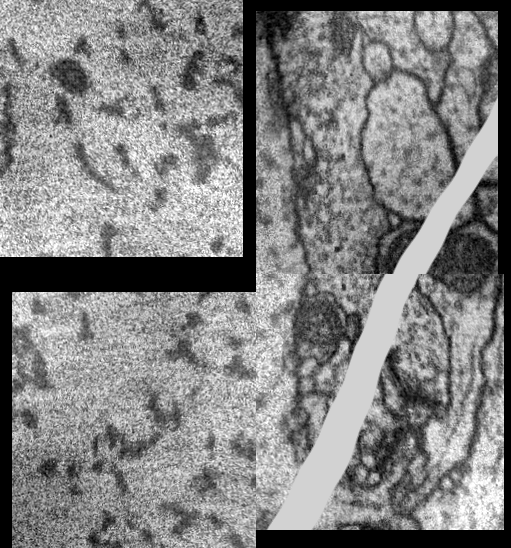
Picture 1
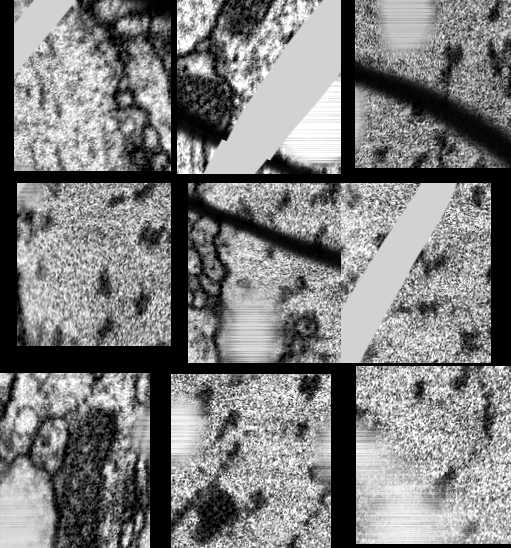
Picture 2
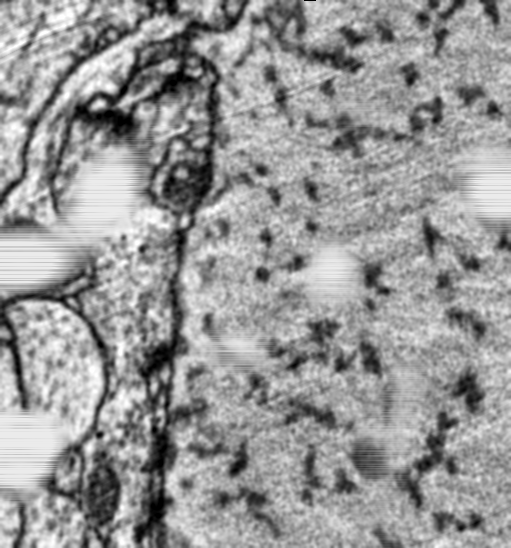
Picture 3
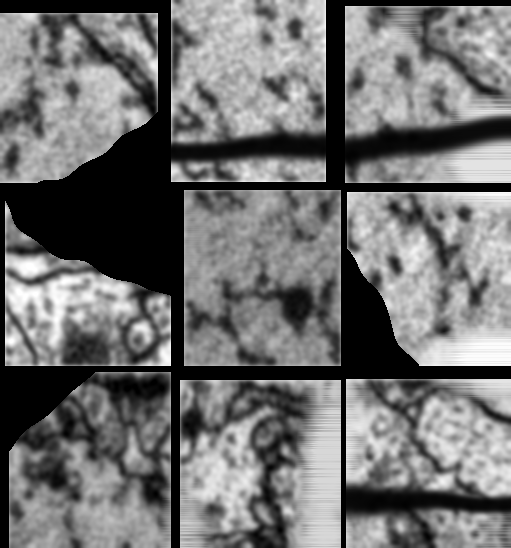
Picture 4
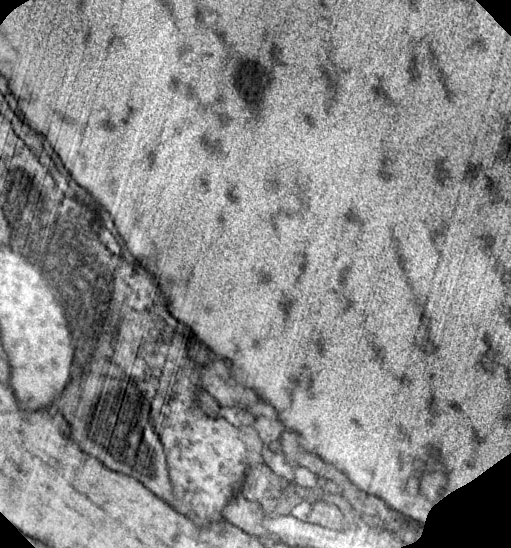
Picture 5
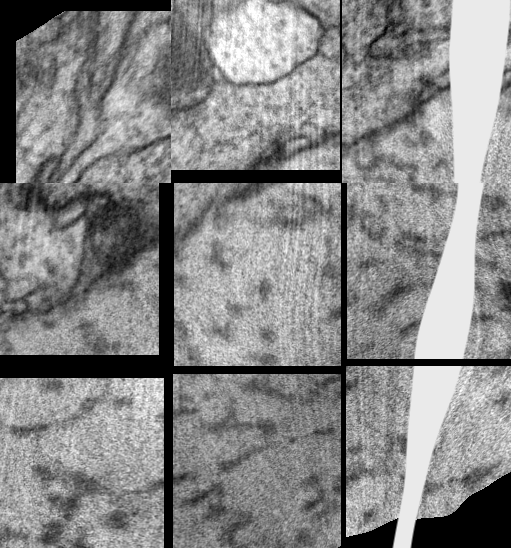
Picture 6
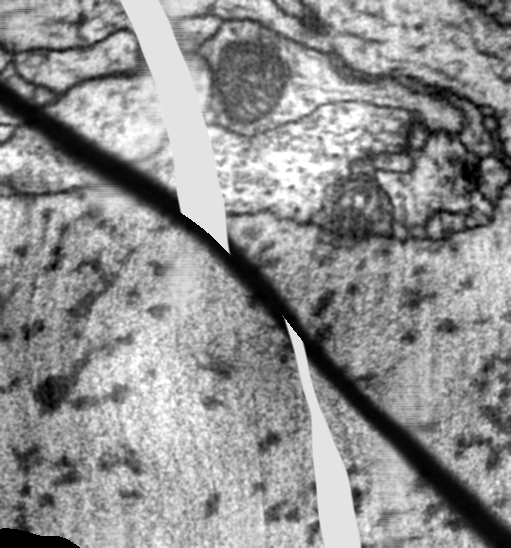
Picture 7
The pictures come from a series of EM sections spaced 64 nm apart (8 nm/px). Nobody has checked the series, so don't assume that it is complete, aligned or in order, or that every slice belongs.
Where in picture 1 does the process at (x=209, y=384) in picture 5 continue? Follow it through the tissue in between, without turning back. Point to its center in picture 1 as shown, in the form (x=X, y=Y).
(x=320, y=323)

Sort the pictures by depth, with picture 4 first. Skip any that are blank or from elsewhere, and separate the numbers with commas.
4, 6, 7, 1, 3, 2, 5

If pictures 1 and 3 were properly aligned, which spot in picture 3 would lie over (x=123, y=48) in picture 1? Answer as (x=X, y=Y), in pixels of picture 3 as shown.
(x=308, y=483)

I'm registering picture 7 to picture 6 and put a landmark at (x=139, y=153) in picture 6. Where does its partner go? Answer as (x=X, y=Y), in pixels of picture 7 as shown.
(x=315, y=119)

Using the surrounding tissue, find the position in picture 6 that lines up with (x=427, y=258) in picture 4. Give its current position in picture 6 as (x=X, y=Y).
(x=379, y=483)

